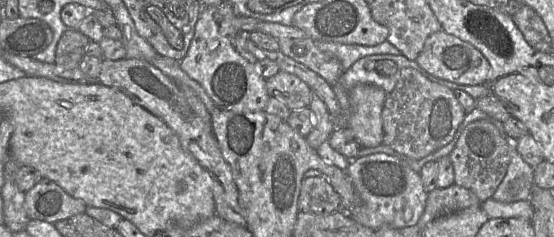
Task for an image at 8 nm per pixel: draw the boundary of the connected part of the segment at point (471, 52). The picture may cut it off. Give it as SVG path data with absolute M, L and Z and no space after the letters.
M442 29L427 38L416 62L435 77L464 85L484 84L490 73L488 60L476 47Z

